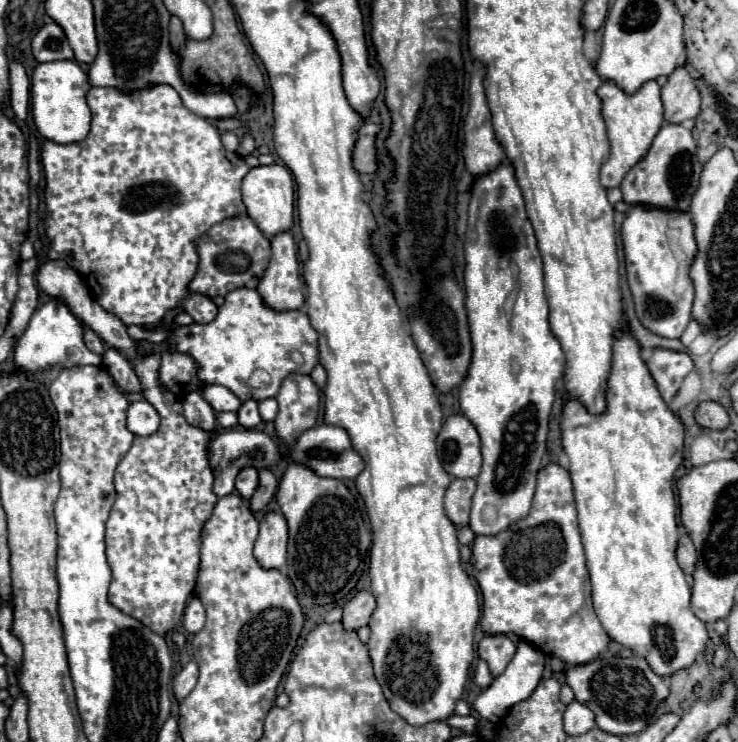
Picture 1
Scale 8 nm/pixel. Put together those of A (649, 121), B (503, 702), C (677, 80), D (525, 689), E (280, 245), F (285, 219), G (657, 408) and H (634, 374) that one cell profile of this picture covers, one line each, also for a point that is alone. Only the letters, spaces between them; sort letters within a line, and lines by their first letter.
A
B D
C
E
F
G H

